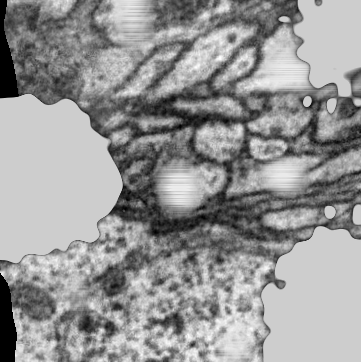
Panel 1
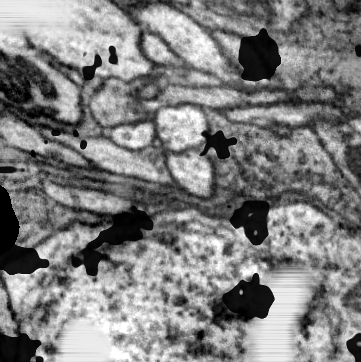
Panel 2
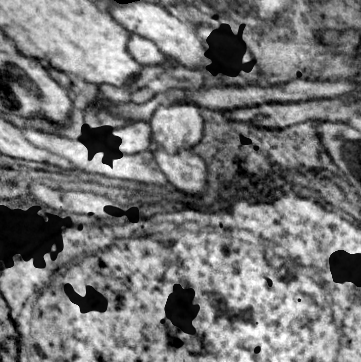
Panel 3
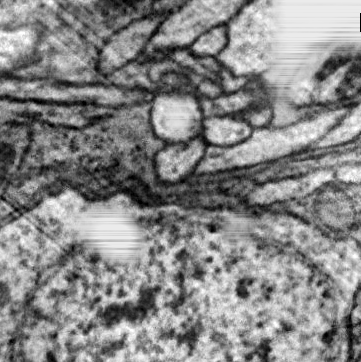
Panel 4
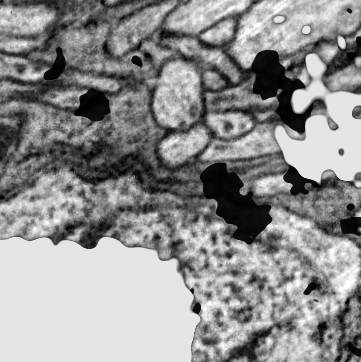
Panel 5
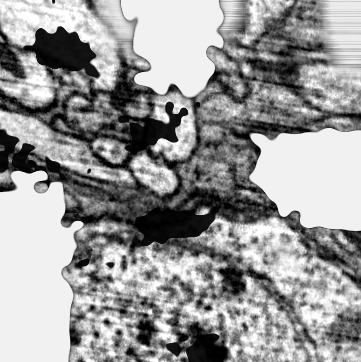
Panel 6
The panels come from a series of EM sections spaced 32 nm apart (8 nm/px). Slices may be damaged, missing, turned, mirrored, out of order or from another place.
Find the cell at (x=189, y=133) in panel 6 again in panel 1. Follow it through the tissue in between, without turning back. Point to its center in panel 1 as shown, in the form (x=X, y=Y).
(x=216, y=139)

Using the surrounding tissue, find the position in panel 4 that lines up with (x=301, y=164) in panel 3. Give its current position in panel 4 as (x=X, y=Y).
(x=55, y=165)

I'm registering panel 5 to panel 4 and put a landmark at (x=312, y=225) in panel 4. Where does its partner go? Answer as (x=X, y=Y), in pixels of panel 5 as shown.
(x=307, y=225)

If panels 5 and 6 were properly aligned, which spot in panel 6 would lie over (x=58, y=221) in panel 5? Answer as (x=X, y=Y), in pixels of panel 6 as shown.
(x=268, y=274)

